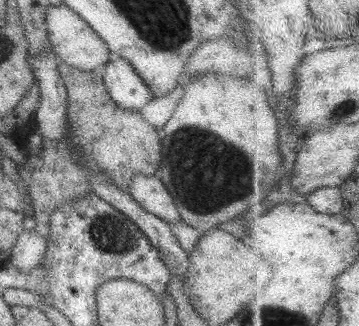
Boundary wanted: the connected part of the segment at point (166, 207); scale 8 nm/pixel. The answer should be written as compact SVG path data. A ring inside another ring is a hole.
M136 174L129 181L128 192L145 211L168 224L181 221L176 204L169 196L162 182L155 176Z

